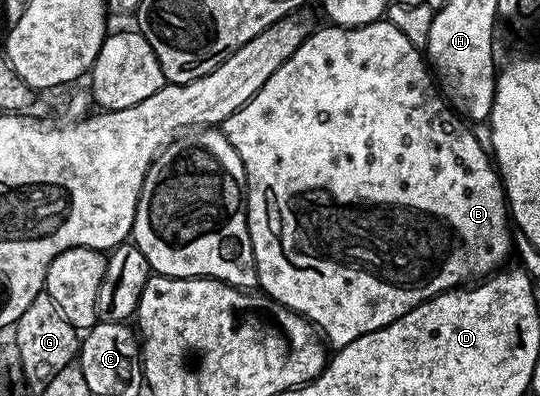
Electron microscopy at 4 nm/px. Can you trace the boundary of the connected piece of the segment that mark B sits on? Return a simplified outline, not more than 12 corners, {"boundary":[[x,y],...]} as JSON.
{"boundary":[[385,18],[221,124],[258,287],[337,349],[512,255]]}

